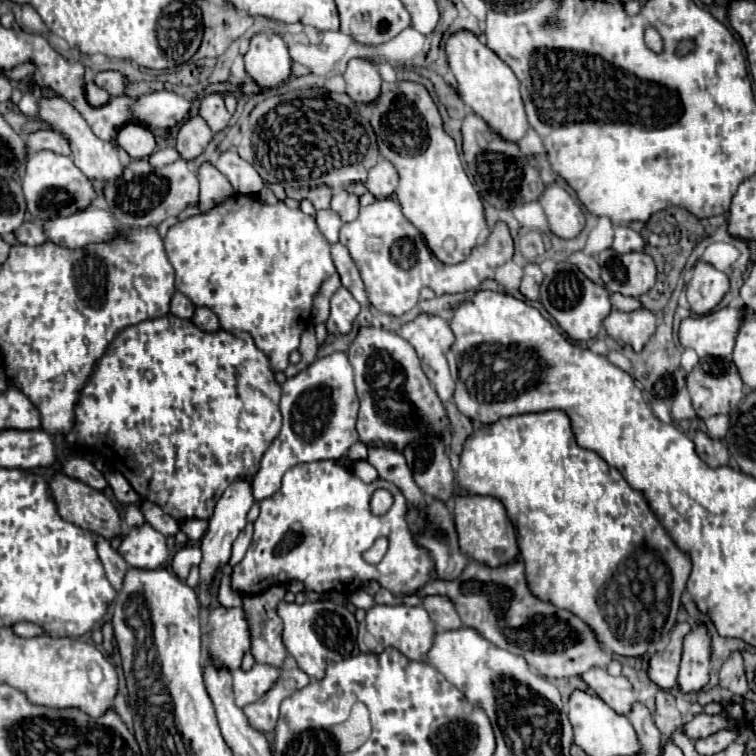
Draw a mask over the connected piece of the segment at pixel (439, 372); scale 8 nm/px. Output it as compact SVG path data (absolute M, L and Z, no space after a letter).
M420 314L416 320L402 326L402 338L414 346L422 362L422 370L434 384L438 396L442 400L452 398L454 380L450 376L448 362L444 356L450 348L450 342L454 342L454 334L448 326L448 320Z

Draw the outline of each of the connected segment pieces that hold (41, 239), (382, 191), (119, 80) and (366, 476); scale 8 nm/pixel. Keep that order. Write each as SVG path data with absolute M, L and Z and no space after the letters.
M26 220L22 224L22 228L18 228L18 240L26 246L40 246L40 244L46 244L48 238L42 230L40 224L34 224L32 220Z
M380 160L370 172L366 180L366 188L376 196L376 198L388 198L392 192L396 192L398 186L398 172L390 160Z
M100 72L98 76L94 76L94 82L100 88L108 90L110 96L122 96L122 94L126 94L126 88L130 84L126 80L126 76L120 74L120 72Z
M366 460L354 462L354 464L352 464L352 470L354 470L354 474L356 474L360 480L364 480L364 482L374 482L374 480L378 478L376 468L370 466Z

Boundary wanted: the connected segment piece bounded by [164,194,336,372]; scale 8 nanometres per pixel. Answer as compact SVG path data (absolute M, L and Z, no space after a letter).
M238 194L210 212L174 224L164 238L164 248L168 262L176 270L176 290L186 294L196 306L214 310L224 330L232 334L248 332L256 346L270 358L274 372L288 368L288 354L300 344L304 316L310 316L314 294L336 272L330 258L330 244L318 232L314 216L292 210L284 202L264 204L252 196Z

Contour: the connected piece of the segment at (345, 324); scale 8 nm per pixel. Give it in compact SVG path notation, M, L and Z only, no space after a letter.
M338 288L330 300L330 316L326 320L328 334L340 336L350 334L356 316L360 314L360 304L346 292L346 288Z

